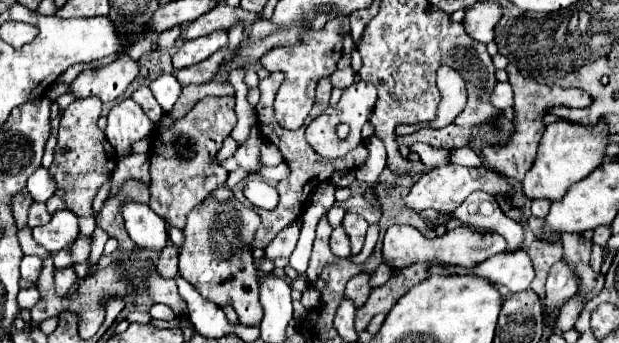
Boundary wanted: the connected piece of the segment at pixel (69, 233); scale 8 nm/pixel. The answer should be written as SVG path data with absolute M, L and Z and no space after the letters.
M58 210L52 220L40 228L32 228L34 240L42 244L48 252L60 252L76 242L80 236L78 216L70 210Z

